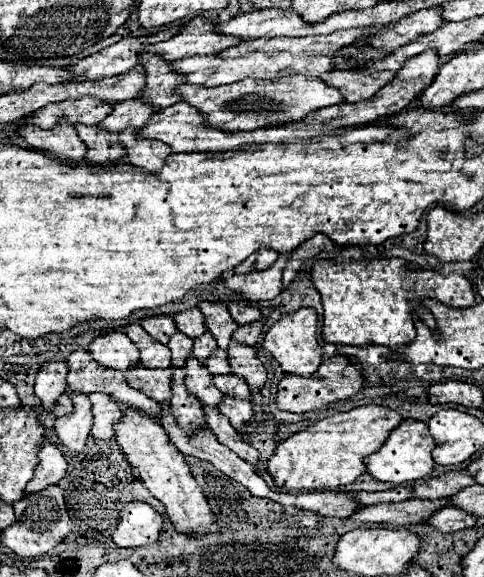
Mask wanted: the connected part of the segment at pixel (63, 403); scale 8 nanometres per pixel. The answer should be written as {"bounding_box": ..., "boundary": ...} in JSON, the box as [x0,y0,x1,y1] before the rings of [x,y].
{"bounding_box":[53,394,73,416],"boundary":[[[63,394],[63,396],[57,400],[57,406],[55,406],[53,414],[55,414],[55,416],[67,416],[67,414],[71,414],[71,412],[73,412],[73,402],[71,402],[69,394]]]}

